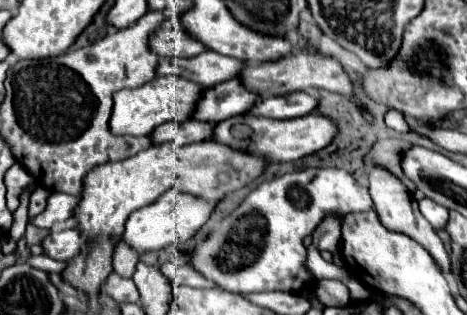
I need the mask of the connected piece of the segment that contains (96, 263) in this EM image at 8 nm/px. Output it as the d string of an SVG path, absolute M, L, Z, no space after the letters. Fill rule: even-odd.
M174 142L150 146L136 156L130 156L120 162L110 162L98 168L92 168L82 182L80 202L72 210L78 222L78 230L84 238L82 250L66 264L62 270L62 278L72 288L84 292L86 296L102 294L102 282L114 272L112 254L118 236L122 236L122 228L126 216L132 210L152 204L166 190L178 188L184 194L192 194L196 198L218 202L228 192L234 192L248 182L256 180L266 164L262 160L250 160L250 156L238 156L238 152L230 152L230 148L222 148L222 144L206 144L194 142L190 146L178 146Z

